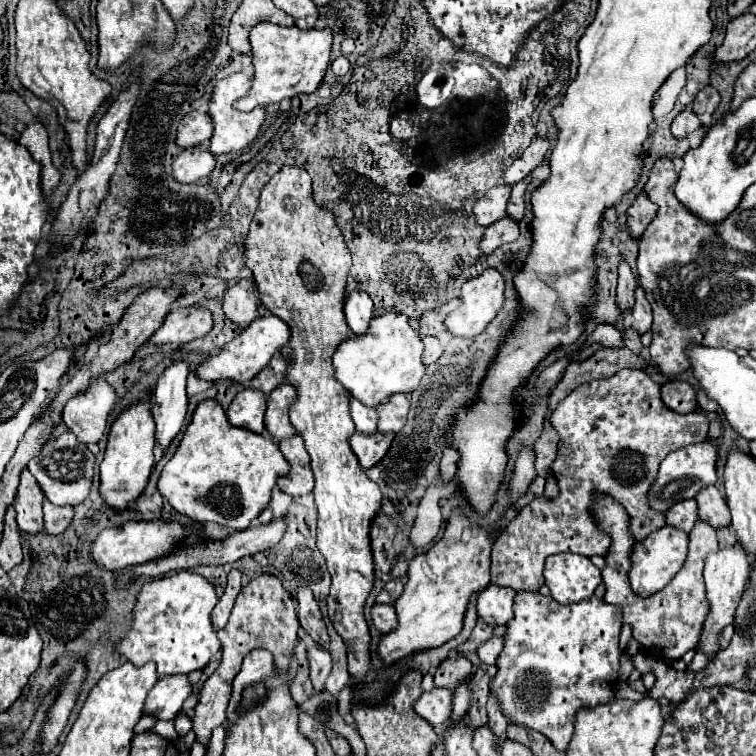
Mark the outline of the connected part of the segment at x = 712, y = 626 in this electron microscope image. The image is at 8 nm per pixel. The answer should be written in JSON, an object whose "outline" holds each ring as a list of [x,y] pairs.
{"outline":[[[734,544],[732,548],[720,548],[718,552],[712,552],[706,558],[706,568],[704,568],[704,580],[706,580],[706,600],[708,600],[708,616],[702,626],[700,642],[698,642],[698,652],[706,654],[710,660],[718,656],[720,648],[720,632],[734,622],[734,614],[738,608],[738,602],[746,590],[750,578],[750,562],[746,560],[746,554],[742,552],[740,544]]]}

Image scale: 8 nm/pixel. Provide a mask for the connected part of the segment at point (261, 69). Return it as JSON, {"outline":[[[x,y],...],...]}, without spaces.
{"outline":[[[260,22],[250,32],[252,44],[252,62],[254,62],[254,82],[252,90],[246,98],[238,100],[234,106],[242,112],[252,112],[260,104],[274,104],[282,102],[284,98],[290,100],[298,94],[314,92],[320,82],[324,80],[326,68],[330,64],[330,50],[332,50],[332,30],[330,28],[282,28],[272,22]]]}

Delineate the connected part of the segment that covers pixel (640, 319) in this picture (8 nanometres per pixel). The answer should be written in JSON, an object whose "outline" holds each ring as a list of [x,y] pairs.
{"outline":[[[636,288],[636,304],[632,308],[632,314],[634,314],[632,328],[638,334],[646,334],[652,330],[652,308],[650,308],[650,302],[646,300],[642,288]]]}

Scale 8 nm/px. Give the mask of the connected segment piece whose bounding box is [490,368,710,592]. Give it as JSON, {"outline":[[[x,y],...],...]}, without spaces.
{"outline":[[[620,370],[610,378],[592,380],[576,390],[572,390],[552,412],[550,424],[556,428],[560,442],[556,460],[552,462],[552,474],[558,482],[558,496],[548,500],[544,496],[534,498],[528,506],[524,506],[518,516],[508,524],[508,528],[498,536],[492,548],[492,584],[510,586],[516,592],[538,592],[544,586],[544,562],[552,554],[560,552],[580,552],[588,558],[606,556],[610,552],[610,538],[600,532],[590,514],[588,506],[592,500],[592,492],[604,492],[618,500],[626,512],[630,514],[632,534],[638,542],[646,540],[652,532],[666,524],[666,516],[662,512],[654,512],[648,502],[648,490],[656,480],[660,462],[674,450],[702,442],[708,436],[710,418],[704,412],[694,414],[676,414],[660,400],[660,386],[644,372],[644,370]]]}

